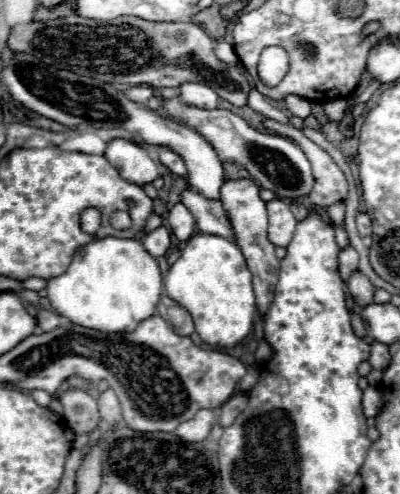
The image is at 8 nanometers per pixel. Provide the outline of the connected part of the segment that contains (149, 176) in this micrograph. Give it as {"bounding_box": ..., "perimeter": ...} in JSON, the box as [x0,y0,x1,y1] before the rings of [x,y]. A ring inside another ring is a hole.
{"bounding_box":[104,140,160,186],"perimeter":[[[112,140],[104,156],[120,172],[120,176],[126,182],[132,182],[136,186],[150,184],[160,176],[158,164],[148,156],[142,144],[134,144],[126,140]]]}

